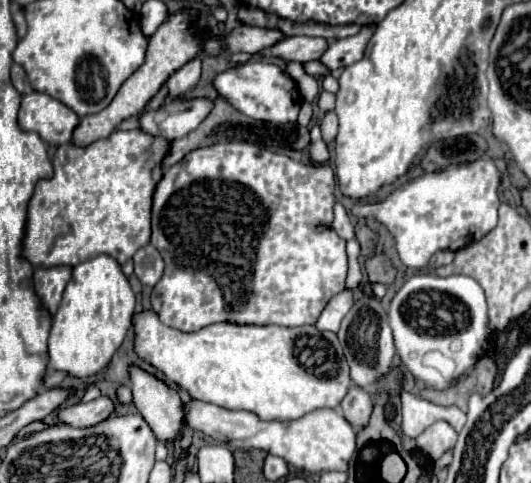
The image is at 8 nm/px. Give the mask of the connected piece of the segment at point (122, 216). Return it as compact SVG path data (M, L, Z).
M115 129L109 137L99 139L87 147L65 143L53 155L53 179L39 181L29 203L27 235L23 255L33 265L77 265L95 255L111 255L121 265L135 255L135 251L149 243L151 237L151 205L157 183L163 177L163 159L171 151L171 141L155 137L143 129L121 131Z

